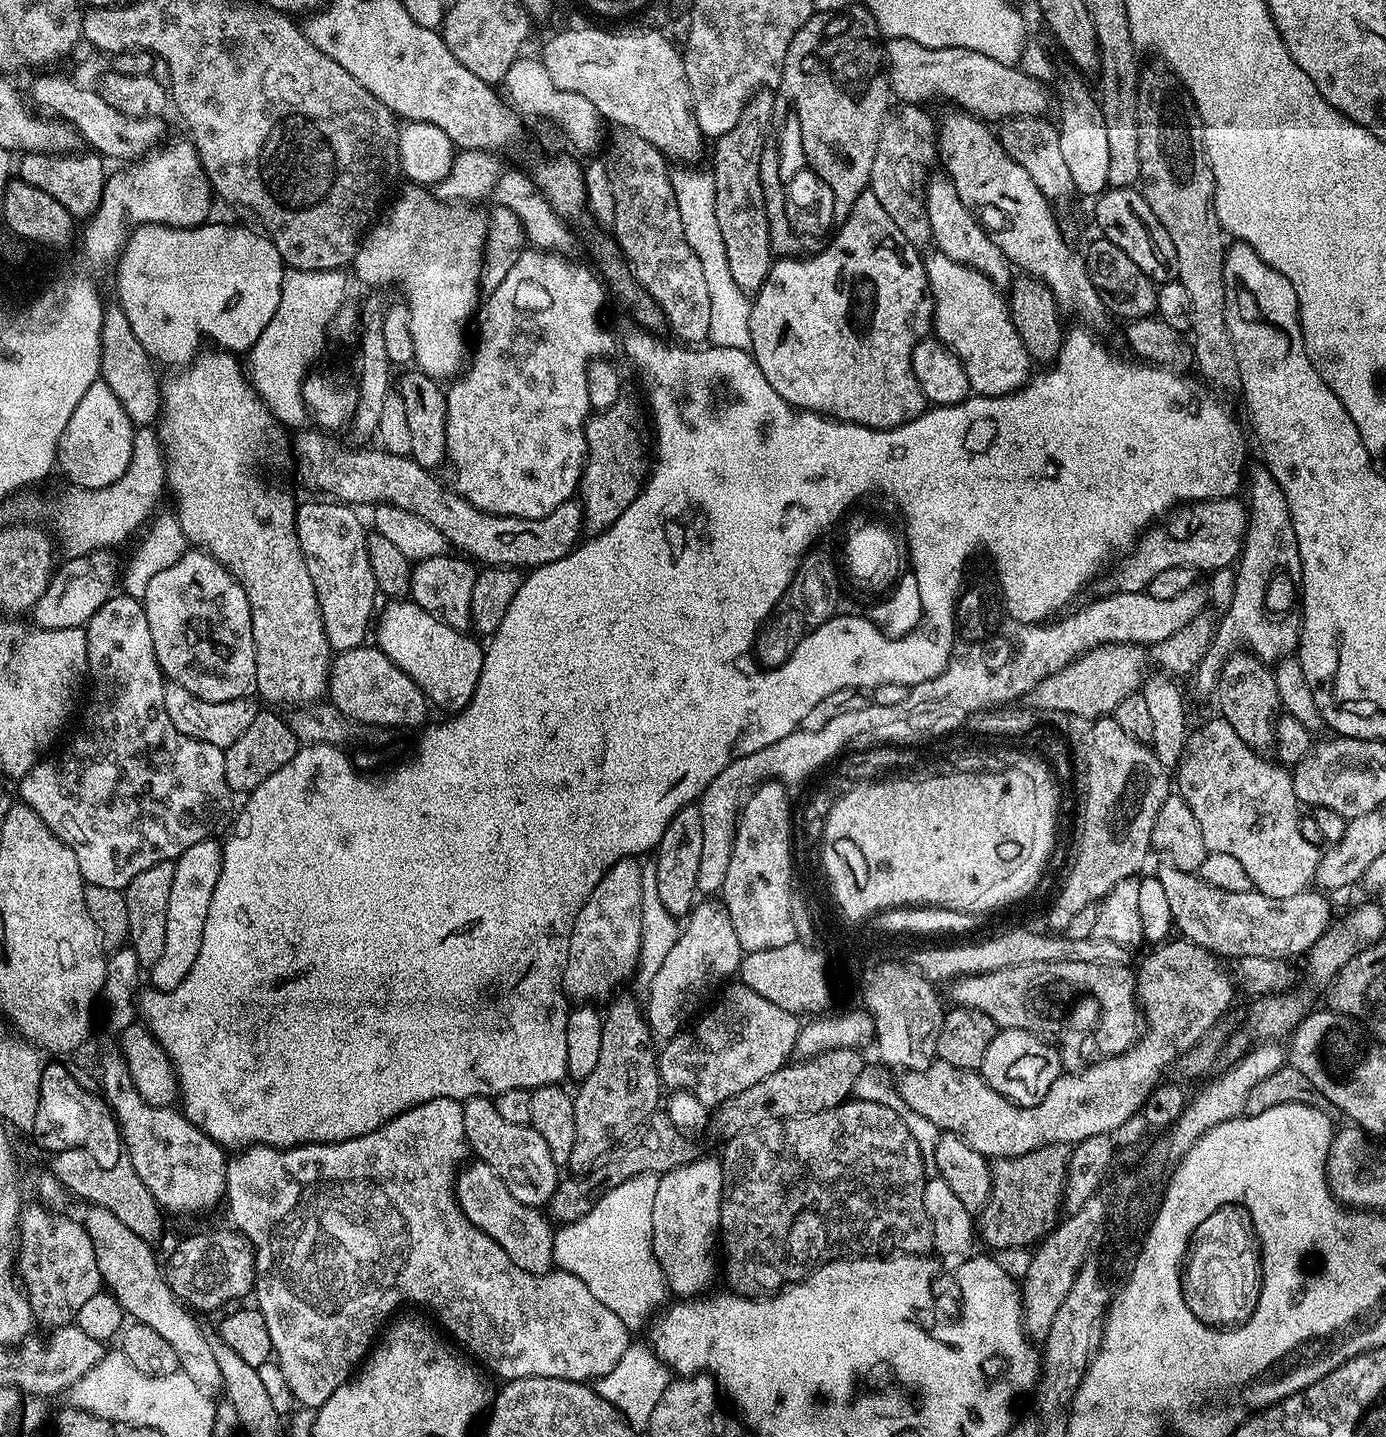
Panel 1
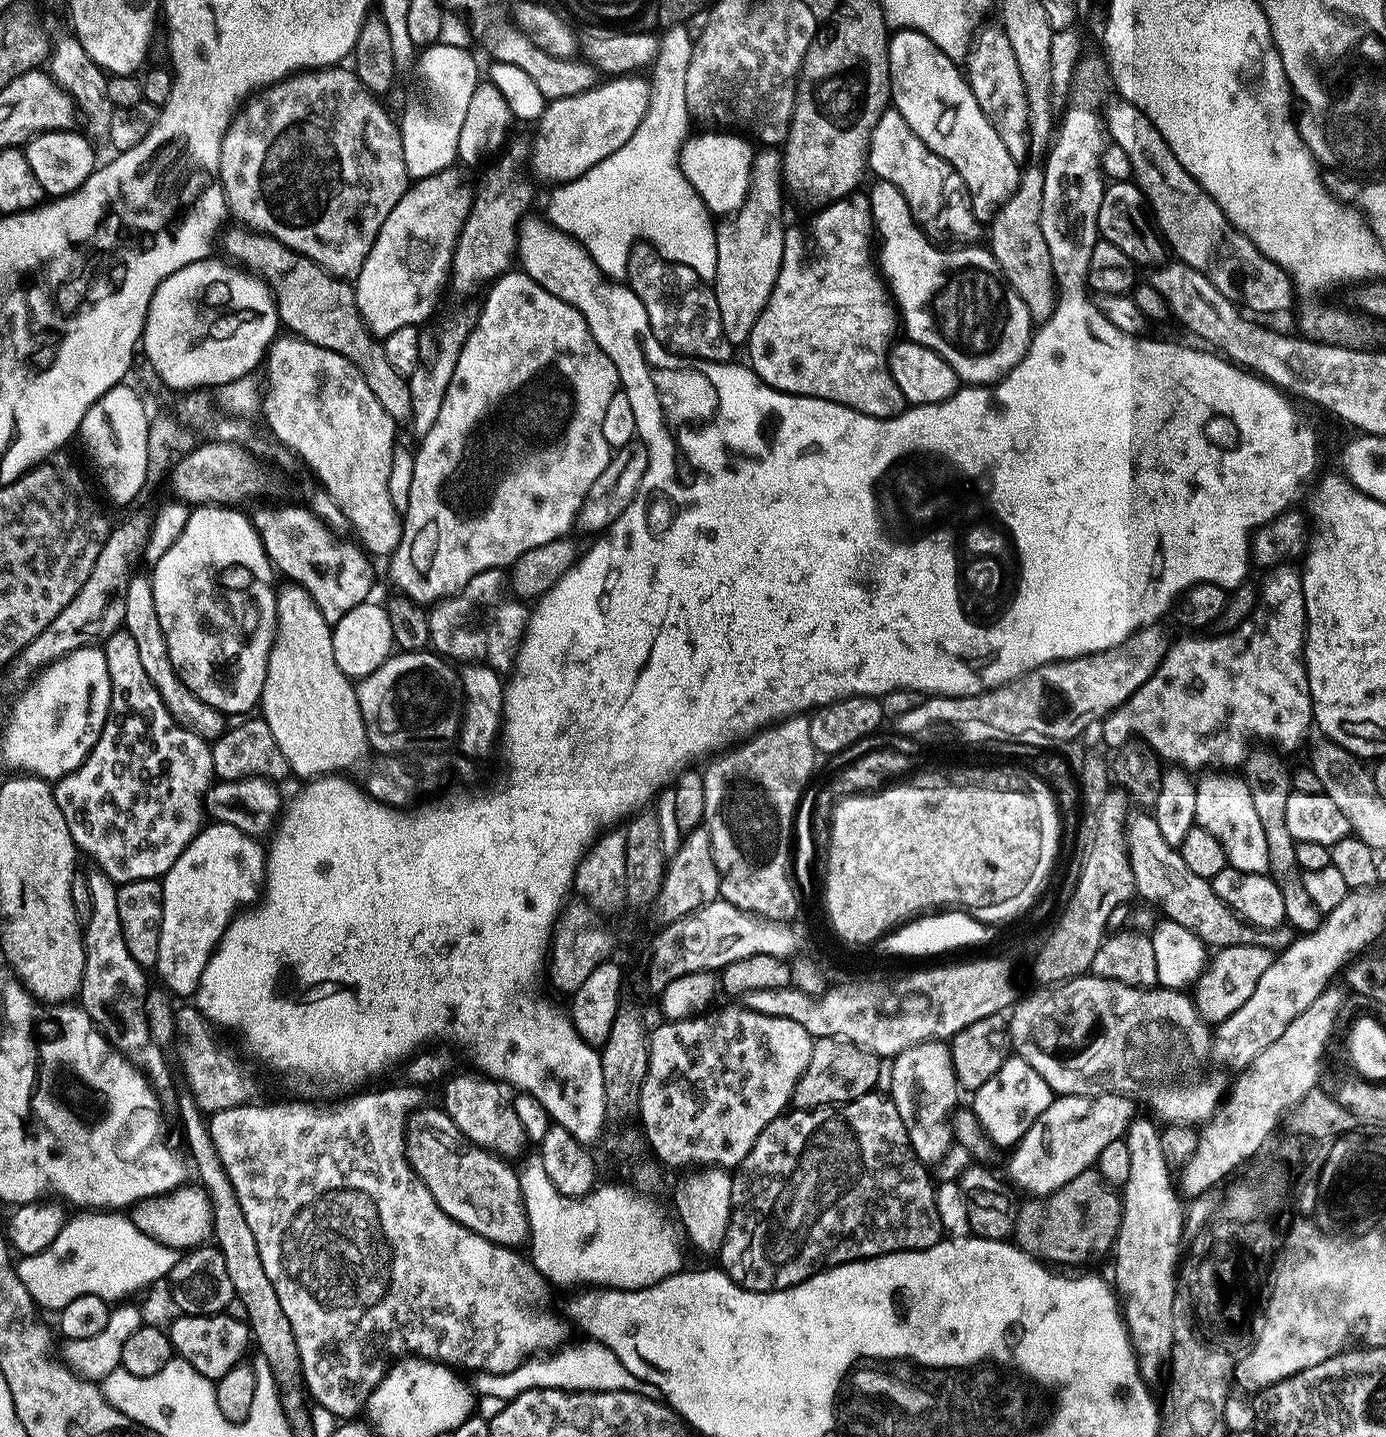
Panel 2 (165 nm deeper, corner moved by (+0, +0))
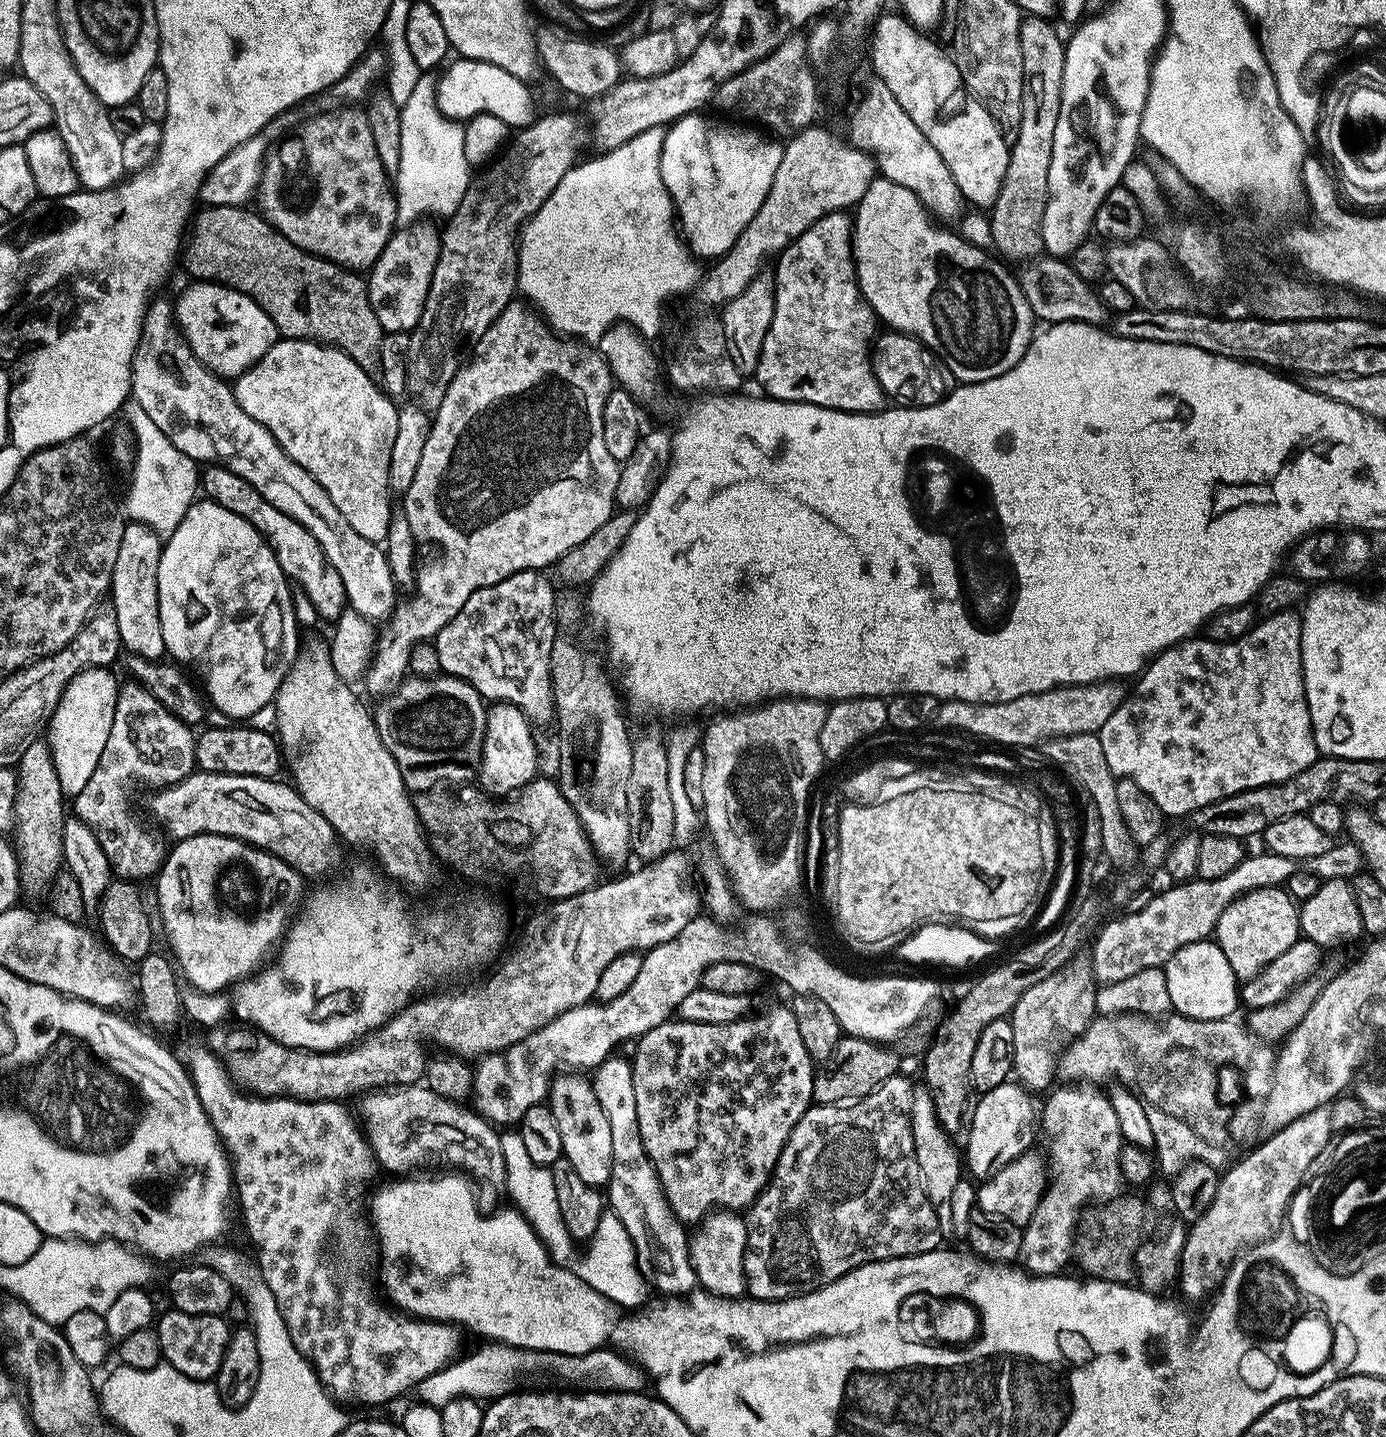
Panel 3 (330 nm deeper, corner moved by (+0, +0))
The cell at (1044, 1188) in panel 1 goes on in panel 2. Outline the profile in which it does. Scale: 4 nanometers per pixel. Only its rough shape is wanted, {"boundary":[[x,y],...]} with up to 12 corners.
{"boundary":[[1095,1167],[1016,1210],[1014,1243],[1049,1265],[1107,1253],[1121,1197]]}

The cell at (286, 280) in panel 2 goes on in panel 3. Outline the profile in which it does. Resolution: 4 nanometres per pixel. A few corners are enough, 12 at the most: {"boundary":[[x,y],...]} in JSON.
{"boundary":[[204,206],[190,275],[259,302],[281,337],[379,373],[385,331],[359,271],[251,207]]}

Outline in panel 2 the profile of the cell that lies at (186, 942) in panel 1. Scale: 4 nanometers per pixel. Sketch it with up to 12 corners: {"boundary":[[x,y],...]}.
{"boundary":[[200,829],[162,877],[159,983],[195,997],[266,852]]}

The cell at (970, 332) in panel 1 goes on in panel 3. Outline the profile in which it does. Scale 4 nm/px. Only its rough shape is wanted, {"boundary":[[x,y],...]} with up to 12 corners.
{"boundary":[[883,178],[854,209],[864,300],[957,381],[1006,374],[1034,317],[985,249]]}

